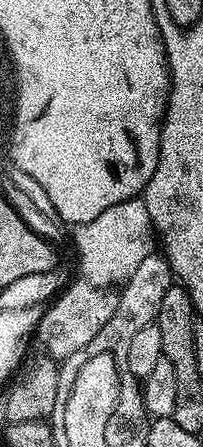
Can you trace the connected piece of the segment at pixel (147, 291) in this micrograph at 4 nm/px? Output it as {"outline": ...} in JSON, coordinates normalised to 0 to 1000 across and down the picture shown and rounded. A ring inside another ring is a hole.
{"outline":[[[744,566],[729,575],[709,575],[709,584],[690,584],[690,593],[670,593],[650,620],[631,620],[576,653],[571,700],[552,700],[532,727],[512,727],[512,736],[493,736],[493,745],[473,745],[473,754],[453,754],[453,763],[433,763],[433,772],[414,772],[414,781],[394,781],[325,803],[300,805],[286,826],[286,859],[276,861],[276,906],[236,940],[251,955],[281,951],[296,933],[305,933],[315,893],[325,893],[325,879],[345,879],[335,866],[345,866],[345,857],[365,848],[365,834],[404,821],[404,812],[443,794],[473,794],[473,790],[532,785],[532,781],[552,781],[571,794],[631,794],[650,752],[680,738],[709,736],[709,727],[773,716],[788,700],[788,671],[808,667],[808,655],[828,655],[828,647],[857,631],[857,604],[842,602],[837,586],[818,582],[813,568]]]}

